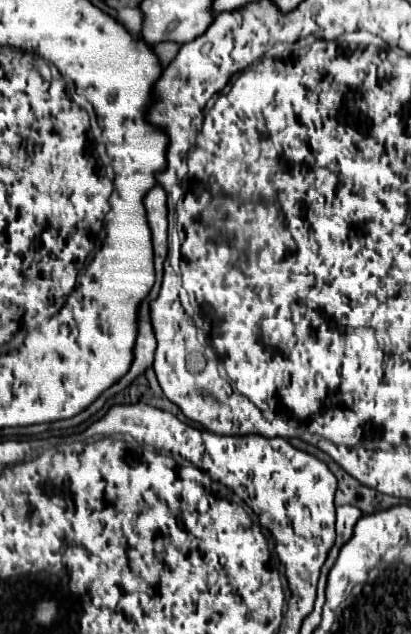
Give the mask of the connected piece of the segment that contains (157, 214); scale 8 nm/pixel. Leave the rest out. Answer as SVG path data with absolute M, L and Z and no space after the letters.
M155 185L143 199L147 221L153 233L155 249L155 271L163 271L163 261L167 257L167 195L161 185Z

